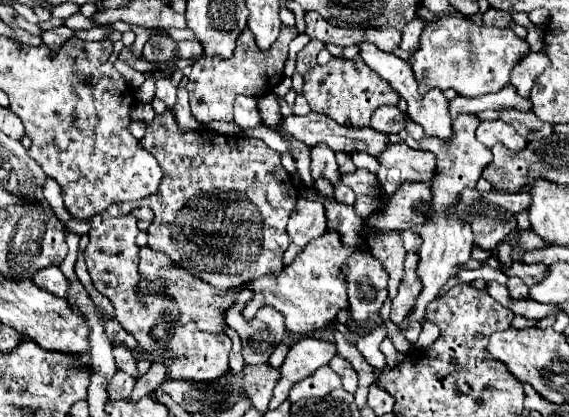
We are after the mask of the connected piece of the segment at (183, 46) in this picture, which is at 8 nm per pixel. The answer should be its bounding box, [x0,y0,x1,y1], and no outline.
[172,40,202,60]

